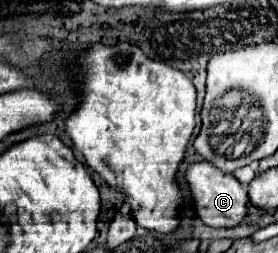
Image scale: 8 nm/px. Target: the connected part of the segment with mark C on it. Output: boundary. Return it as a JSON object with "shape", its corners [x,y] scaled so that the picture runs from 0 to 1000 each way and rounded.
{"shape":[[[712,640],[669,672],[669,719],[683,727],[705,798],[705,846],[734,885],[763,901],[827,901],[856,893],[885,862],[899,783],[885,743],[871,743],[871,727],[835,688],[799,688],[755,640]]]}

